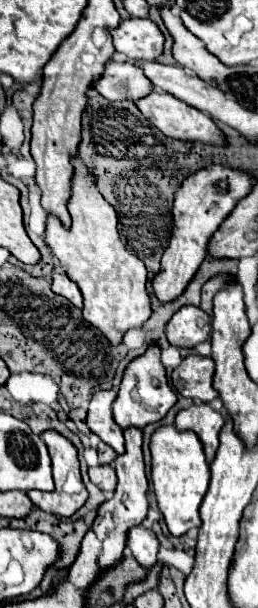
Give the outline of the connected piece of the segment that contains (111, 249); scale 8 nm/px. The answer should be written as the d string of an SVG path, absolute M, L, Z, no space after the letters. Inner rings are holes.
M75 156L71 164L75 170L71 180L71 198L67 204L71 226L65 228L57 216L49 214L45 242L51 252L63 264L67 264L67 274L83 292L83 318L99 328L111 340L111 344L119 344L129 328L141 326L151 316L147 270L145 264L121 242L117 230L117 212L95 188L95 172L87 168L79 156Z

